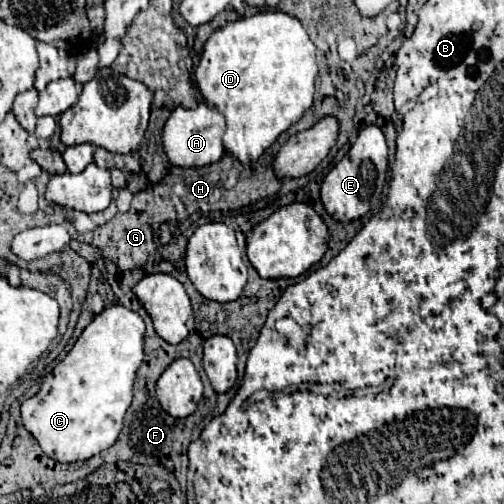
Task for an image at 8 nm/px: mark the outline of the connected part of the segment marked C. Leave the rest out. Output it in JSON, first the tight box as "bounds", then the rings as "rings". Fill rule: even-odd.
{"bounds":[22,305,144,463],"rings":[[[112,305],[98,313],[88,327],[82,331],[74,347],[68,355],[48,373],[40,385],[40,391],[22,403],[22,423],[24,427],[36,437],[42,451],[60,461],[60,463],[74,463],[86,461],[100,451],[112,447],[122,431],[124,415],[132,403],[132,387],[136,371],[144,361],[144,321],[142,317],[124,307]]]}

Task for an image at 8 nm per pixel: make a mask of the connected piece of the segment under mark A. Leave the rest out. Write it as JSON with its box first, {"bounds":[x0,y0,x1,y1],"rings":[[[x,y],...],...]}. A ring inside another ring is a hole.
{"bounds":[162,105,226,167],"rings":[[[198,105],[194,109],[184,109],[184,107],[176,107],[170,115],[170,119],[164,125],[164,133],[162,133],[162,145],[164,145],[164,153],[168,155],[170,163],[176,167],[204,167],[204,165],[212,165],[216,161],[220,161],[220,157],[224,155],[224,147],[222,147],[222,135],[226,131],[226,121],[224,115],[218,113],[216,109],[210,109],[208,105]]]}

